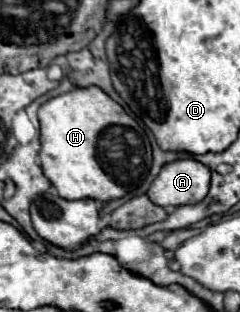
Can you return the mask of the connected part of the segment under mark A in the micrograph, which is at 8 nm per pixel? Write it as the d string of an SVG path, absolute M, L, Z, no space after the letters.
M175 160L165 164L151 184L147 196L157 206L197 204L209 192L211 170L197 160Z

